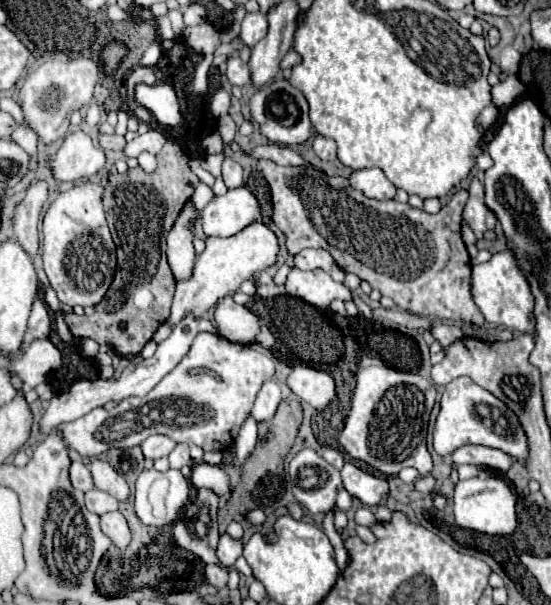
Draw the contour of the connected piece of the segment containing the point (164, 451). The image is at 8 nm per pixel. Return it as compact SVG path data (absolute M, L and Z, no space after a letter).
M153 434L149 436L143 444L141 444L141 450L145 454L145 458L151 458L151 460L157 460L161 456L169 456L171 450L177 446L175 440L163 436L163 434Z

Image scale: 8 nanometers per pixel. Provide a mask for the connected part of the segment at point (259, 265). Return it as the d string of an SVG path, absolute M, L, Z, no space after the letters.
M255 222L255 226L247 226L247 230L241 230L239 234L231 238L207 238L205 250L197 256L191 276L187 280L177 282L177 290L175 290L173 304L171 304L171 314L165 320L165 324L173 328L187 314L193 314L195 318L205 316L209 310L215 308L219 298L237 292L241 282L253 278L257 272L275 264L277 254L279 254L277 238L263 222Z

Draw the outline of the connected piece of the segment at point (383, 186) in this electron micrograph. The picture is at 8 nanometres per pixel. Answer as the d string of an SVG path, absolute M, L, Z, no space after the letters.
M379 168L353 170L349 182L351 186L355 186L355 190L363 192L367 198L375 198L375 200L395 198L395 186L387 180L387 176Z

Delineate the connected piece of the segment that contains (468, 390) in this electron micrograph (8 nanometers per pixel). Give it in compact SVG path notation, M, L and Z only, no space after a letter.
M457 378L445 386L441 398L441 412L437 416L435 430L433 430L433 446L437 454L447 456L465 444L481 444L481 446L503 450L523 466L527 464L529 458L527 436L515 412L507 408L507 404L495 398L491 392L477 386L471 378Z

